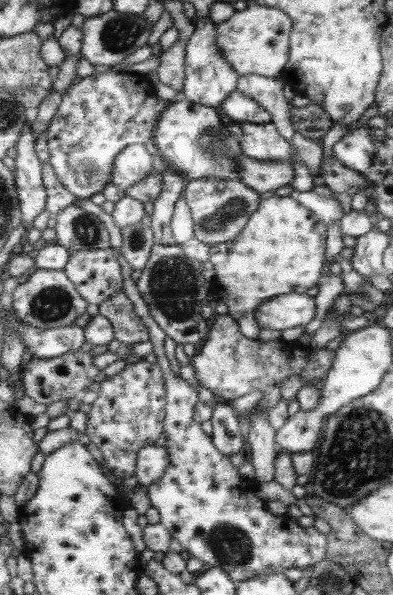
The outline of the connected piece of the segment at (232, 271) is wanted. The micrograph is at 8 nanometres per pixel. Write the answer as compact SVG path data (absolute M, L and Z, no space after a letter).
M274 195L272 198L259 200L258 208L250 215L250 220L234 240L210 245L208 260L214 267L214 278L211 282L214 299L226 304L228 313L236 319L240 332L245 337L256 339L260 334L261 326L253 315L262 302L291 292L304 294L309 288L319 284L320 272L326 262L326 236L327 226L306 206L290 196L281 198Z

